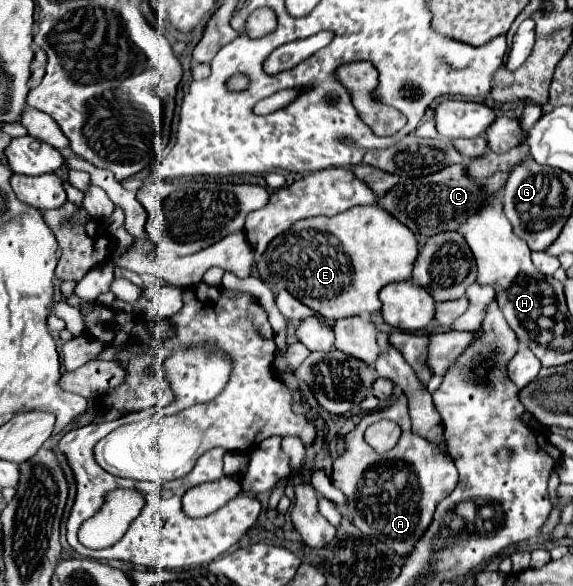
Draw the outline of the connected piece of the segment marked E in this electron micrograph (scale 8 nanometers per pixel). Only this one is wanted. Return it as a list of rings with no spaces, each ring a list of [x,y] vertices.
[[[358,205],[334,217],[308,217],[296,221],[288,231],[278,235],[262,255],[256,257],[256,267],[264,283],[278,285],[278,281],[282,281],[282,289],[292,293],[298,301],[314,309],[318,315],[326,319],[342,319],[352,317],[350,313],[364,315],[378,311],[382,307],[378,291],[392,281],[410,279],[410,269],[416,257],[418,243],[414,233],[406,225],[402,225],[382,207]]]

